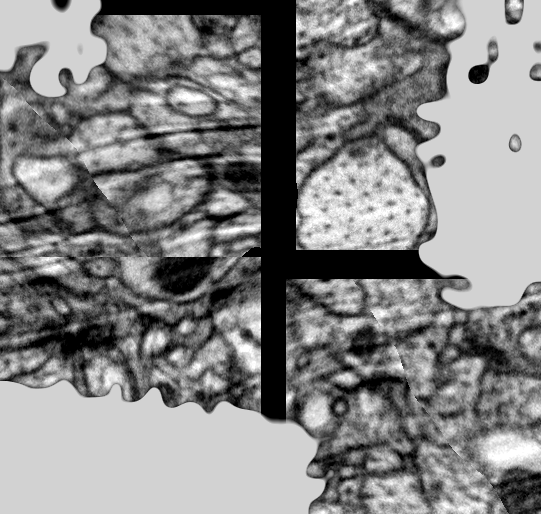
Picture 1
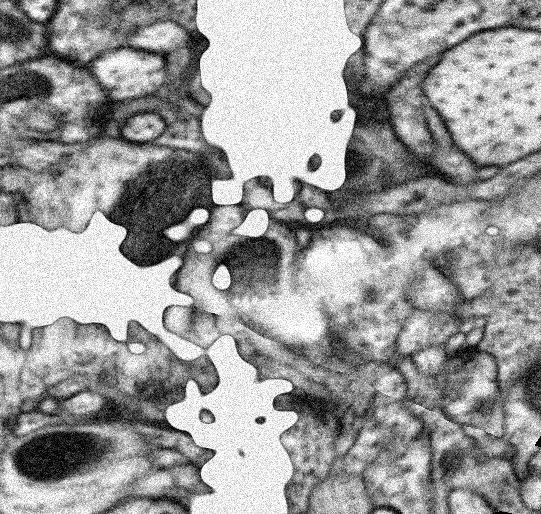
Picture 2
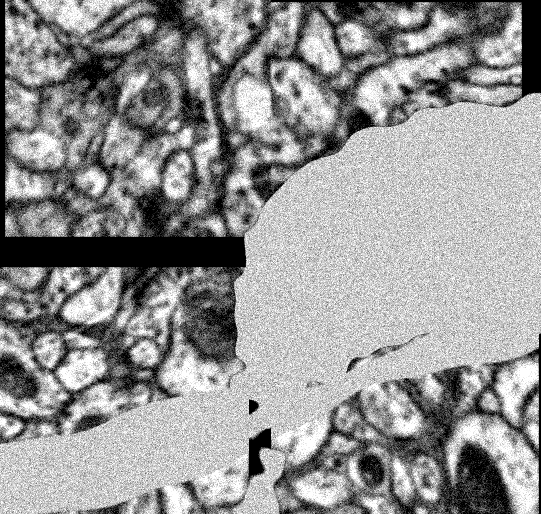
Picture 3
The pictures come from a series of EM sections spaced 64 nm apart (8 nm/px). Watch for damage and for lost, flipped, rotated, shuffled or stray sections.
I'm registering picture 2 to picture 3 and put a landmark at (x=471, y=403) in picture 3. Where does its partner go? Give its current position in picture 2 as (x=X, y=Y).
(x=169, y=444)

